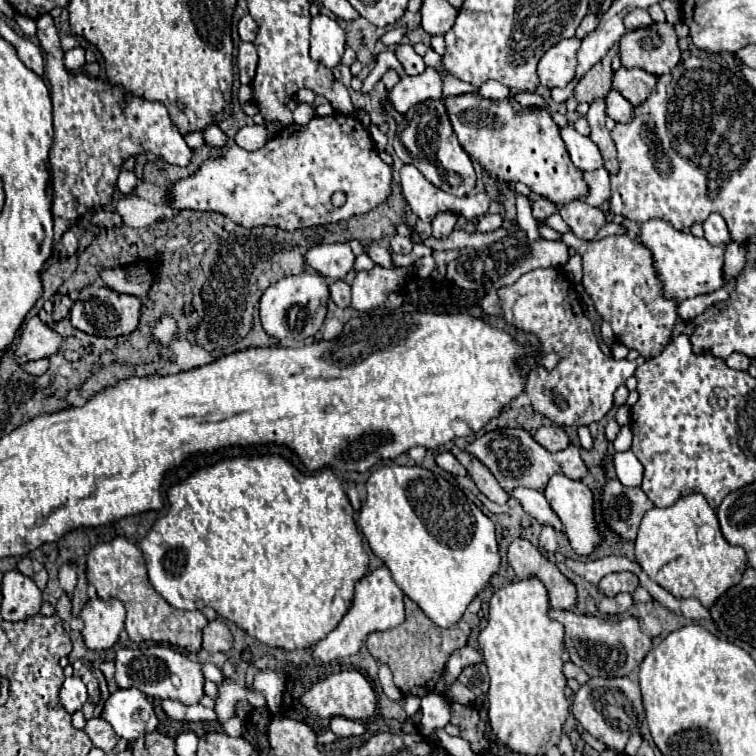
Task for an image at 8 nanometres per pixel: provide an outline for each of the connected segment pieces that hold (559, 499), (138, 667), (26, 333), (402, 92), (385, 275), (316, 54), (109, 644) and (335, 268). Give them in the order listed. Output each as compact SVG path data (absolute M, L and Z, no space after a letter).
M554 475L548 483L548 487L544 489L544 495L546 495L550 507L554 509L554 513L564 523L572 549L578 555L590 555L602 543L602 533L598 531L598 525L594 519L594 495L592 495L592 491L582 481L568 479L566 475Z
M152 645L144 649L118 649L114 679L118 687L138 687L144 695L154 699L174 699L184 705L196 705L204 697L202 663L190 661L186 655L164 645Z
M30 317L22 331L22 341L16 351L18 363L28 363L36 359L50 357L62 347L62 337L52 327L40 321L40 317Z
M426 67L420 75L400 79L388 93L394 107L400 113L406 113L416 103L442 97L442 75L434 67Z
M374 267L370 271L358 271L352 283L352 307L356 311L368 311L380 307L388 293L400 291L406 279L406 267L384 269Z
M326 15L312 17L312 23L310 23L312 61L318 61L328 69L336 67L344 55L344 43L346 43L346 35L334 19Z
M92 597L84 605L80 615L80 619L84 621L82 637L86 647L94 651L112 649L124 629L124 617L124 605L118 599L102 601L98 597Z
M348 243L334 245L316 245L306 253L308 265L324 277L344 279L354 269L356 255Z

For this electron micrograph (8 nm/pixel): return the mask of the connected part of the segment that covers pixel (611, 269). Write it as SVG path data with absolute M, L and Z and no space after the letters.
M566 233L564 243L582 255L582 287L594 301L600 317L614 329L616 339L628 349L636 349L646 361L660 355L668 347L672 329L678 323L678 301L664 297L650 249L628 235L584 241L574 233Z

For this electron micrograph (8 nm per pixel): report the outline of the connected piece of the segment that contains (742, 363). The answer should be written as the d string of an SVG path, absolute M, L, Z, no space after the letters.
M732 353L728 359L726 359L726 365L728 367L732 367L732 369L738 369L738 371L746 371L748 369L748 365L750 365L750 359L746 357L746 355L742 355L742 353Z

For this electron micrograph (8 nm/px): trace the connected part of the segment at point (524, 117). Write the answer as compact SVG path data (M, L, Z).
M474 93L444 99L444 103L460 145L492 179L504 183L520 181L532 193L552 201L558 209L588 195L584 173L572 165L560 137L560 127L546 109L524 109L510 97L492 101Z

